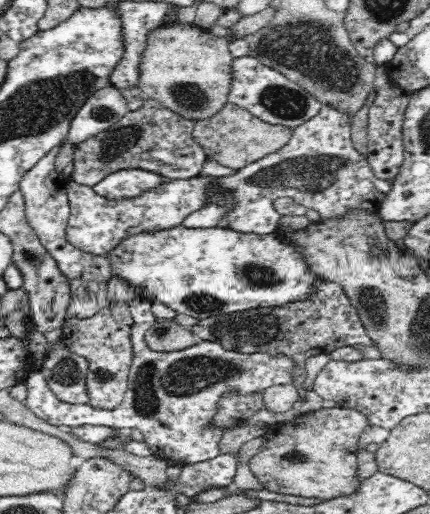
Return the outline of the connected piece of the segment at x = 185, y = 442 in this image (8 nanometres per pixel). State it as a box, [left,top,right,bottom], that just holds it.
[23,298,294,465]

